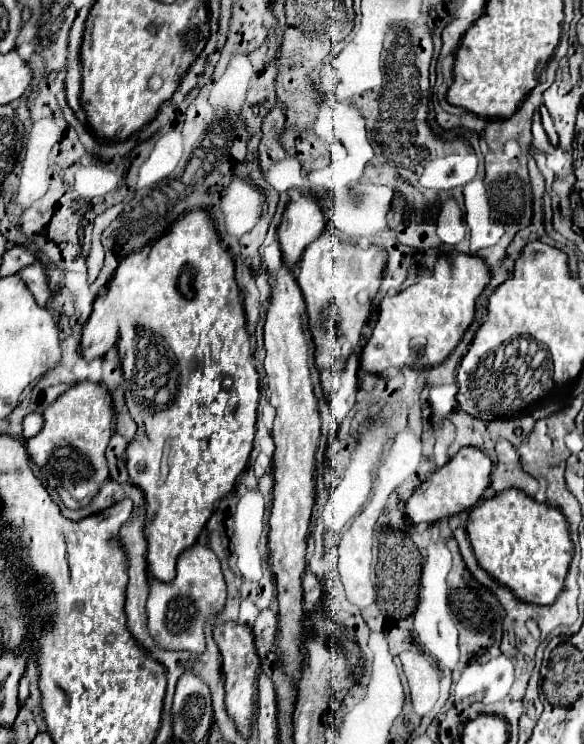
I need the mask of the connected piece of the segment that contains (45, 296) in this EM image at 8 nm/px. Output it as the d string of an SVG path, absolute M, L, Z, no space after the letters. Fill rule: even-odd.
M35 260L33 264L21 268L19 276L25 282L25 286L29 288L29 292L35 296L37 304L45 306L47 300L51 298L51 290L49 290L49 280L47 280L43 264L39 260Z

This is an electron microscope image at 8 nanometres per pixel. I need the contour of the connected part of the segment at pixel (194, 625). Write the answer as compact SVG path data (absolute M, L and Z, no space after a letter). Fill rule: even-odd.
M193 544L177 558L177 578L169 584L151 580L147 600L149 634L163 650L187 650L195 654L205 652L205 624L223 612L227 588L223 582L219 558L201 544Z

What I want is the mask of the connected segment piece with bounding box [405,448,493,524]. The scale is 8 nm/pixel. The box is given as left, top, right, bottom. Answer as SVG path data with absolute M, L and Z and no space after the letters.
M461 448L457 452L457 456L453 456L443 468L435 470L431 474L431 478L413 492L413 496L409 498L409 502L405 504L405 514L413 524L433 524L441 518L449 518L453 514L459 514L463 510L473 508L485 488L489 486L489 474L491 474L491 458L477 450L477 448Z

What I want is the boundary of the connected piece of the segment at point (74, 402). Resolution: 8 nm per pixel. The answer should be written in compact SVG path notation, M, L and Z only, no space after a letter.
M79 382L61 394L43 416L45 426L37 436L27 440L27 452L63 504L71 510L83 508L97 494L99 486L109 480L105 448L111 438L113 422L111 394L103 384Z

